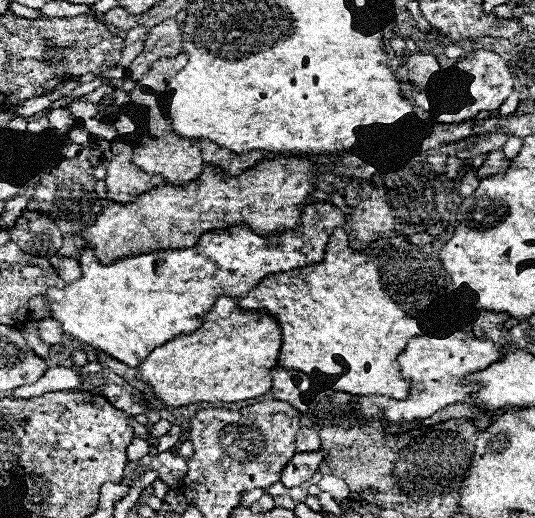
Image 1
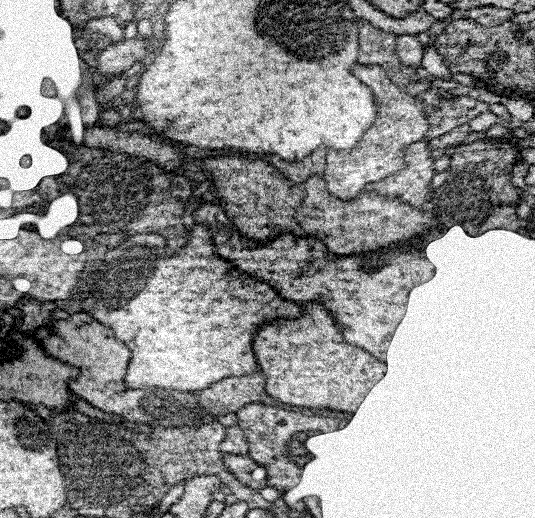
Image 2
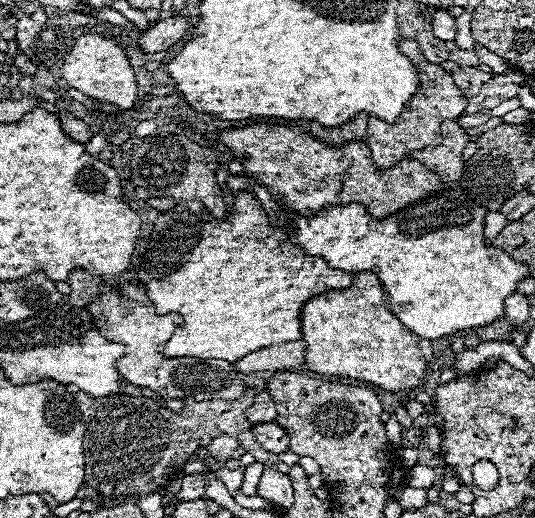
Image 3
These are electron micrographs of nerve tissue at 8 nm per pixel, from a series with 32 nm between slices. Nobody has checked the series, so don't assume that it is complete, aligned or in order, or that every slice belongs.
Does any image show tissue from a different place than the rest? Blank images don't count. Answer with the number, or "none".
none

